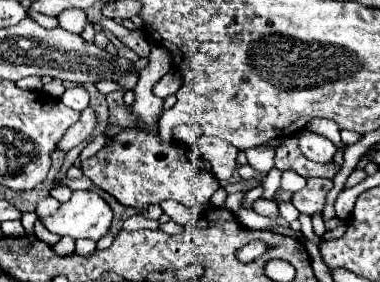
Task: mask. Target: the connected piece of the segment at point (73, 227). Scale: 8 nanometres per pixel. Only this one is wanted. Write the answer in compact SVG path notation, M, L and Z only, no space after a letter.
M75 190L71 200L61 204L61 208L43 220L49 232L59 236L91 238L99 240L113 220L111 206L97 194L89 190Z

